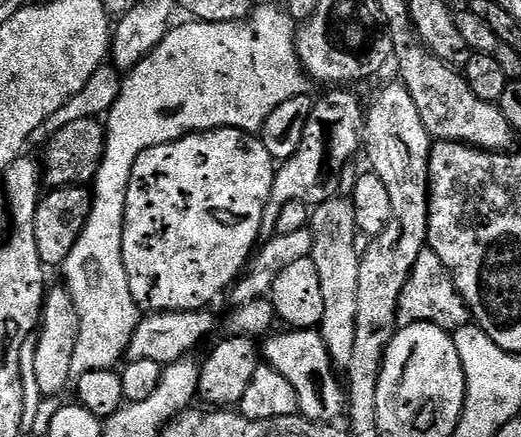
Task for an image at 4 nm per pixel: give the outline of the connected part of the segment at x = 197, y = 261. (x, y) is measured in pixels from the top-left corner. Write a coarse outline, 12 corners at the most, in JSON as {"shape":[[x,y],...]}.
{"shape":[[231,127],[142,151],[122,260],[146,313],[243,274],[274,184]]}

